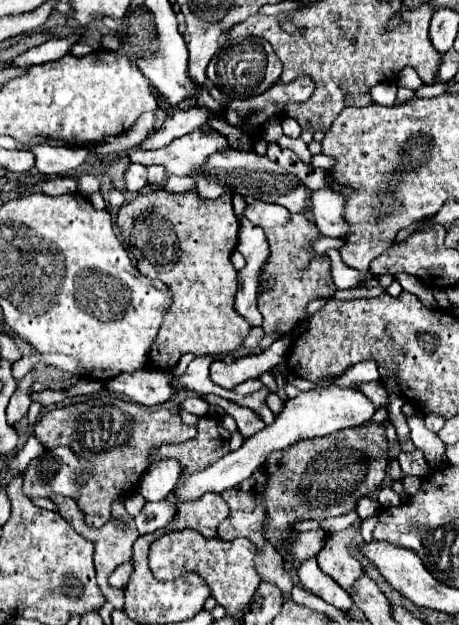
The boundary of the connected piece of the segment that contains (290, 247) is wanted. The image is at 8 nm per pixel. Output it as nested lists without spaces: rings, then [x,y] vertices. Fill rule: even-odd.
[[[253,202],[245,208],[243,216],[249,218],[255,226],[263,228],[269,242],[269,258],[259,280],[259,310],[263,314],[263,330],[267,334],[289,334],[299,322],[307,318],[305,310],[309,302],[317,298],[331,298],[337,292],[337,286],[331,280],[331,258],[313,250],[313,242],[321,234],[317,226],[305,218],[305,214],[291,214],[277,204]],[[267,278],[273,278],[275,286],[265,284]]]

